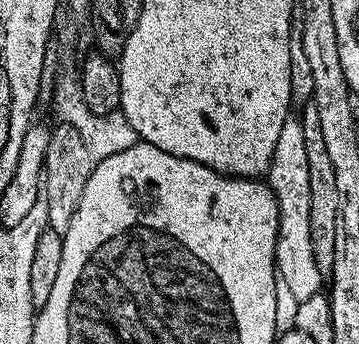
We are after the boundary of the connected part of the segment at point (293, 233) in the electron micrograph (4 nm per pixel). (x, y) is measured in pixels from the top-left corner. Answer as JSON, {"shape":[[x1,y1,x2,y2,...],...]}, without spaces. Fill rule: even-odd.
{"shape":[[289,116,279,130,279,140,275,142,275,155,271,155,267,174,269,190,275,195,279,207,279,231,275,243,277,276,280,284,286,285,297,301,306,301,311,296,322,292,323,278,319,263,315,263,313,240,311,239,311,183,307,180,307,147,303,143,303,127,296,116]]}

